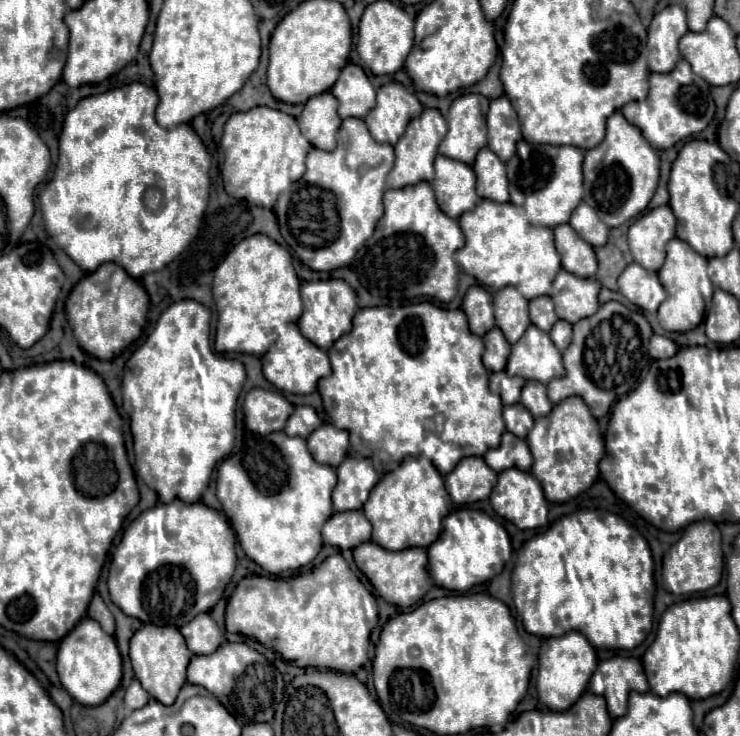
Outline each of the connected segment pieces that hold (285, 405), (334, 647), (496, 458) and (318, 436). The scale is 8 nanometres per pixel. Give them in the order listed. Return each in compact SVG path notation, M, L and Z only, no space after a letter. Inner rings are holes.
M255 387L245 395L243 401L245 427L261 435L283 431L293 409L295 407L281 393Z
M339 553L291 579L245 577L227 603L227 631L253 637L299 667L355 673L369 659L369 637L378 623L376 600L363 585Z
M503 433L499 449L489 449L483 457L491 469L497 473L505 469L531 469L531 451L527 449L527 441L515 437L513 433Z
M325 423L319 429L315 429L315 433L311 433L311 437L307 439L307 445L319 463L337 467L347 457L349 433Z

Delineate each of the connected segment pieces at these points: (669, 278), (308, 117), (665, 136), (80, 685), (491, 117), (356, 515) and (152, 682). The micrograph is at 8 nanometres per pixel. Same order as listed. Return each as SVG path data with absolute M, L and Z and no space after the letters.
M671 239L667 245L667 259L659 269L659 279L667 291L667 299L659 305L657 311L659 325L667 331L679 331L679 333L695 329L703 321L713 295L713 285L711 279L707 277L707 259L695 253L685 241Z
M329 91L307 101L299 117L299 127L303 135L313 147L323 151L335 149L339 125L341 117L337 115L337 101L335 97L331 97Z
M685 59L671 73L651 73L649 75L649 95L645 101L627 103L621 113L625 119L639 127L643 137L647 137L653 149L669 149L679 141L701 133L715 115L715 103L711 97L711 87L701 77L695 77L691 65Z
M81 619L79 625L59 643L57 673L61 685L77 703L87 707L101 705L121 683L121 655L117 651L115 639L103 633L95 619Z
M497 97L491 101L491 109L487 115L487 127L489 127L489 149L503 157L501 161L507 163L515 155L517 141L521 139L521 127L517 113L513 111L509 99Z
M363 511L333 513L323 525L323 543L339 549L355 549L371 539L371 523Z
M151 623L143 625L139 633L131 639L129 657L133 663L135 677L143 685L143 689L157 699L163 705L173 705L177 699L179 689L185 685L185 669L193 657L193 653L187 649L183 635L175 627L155 627Z

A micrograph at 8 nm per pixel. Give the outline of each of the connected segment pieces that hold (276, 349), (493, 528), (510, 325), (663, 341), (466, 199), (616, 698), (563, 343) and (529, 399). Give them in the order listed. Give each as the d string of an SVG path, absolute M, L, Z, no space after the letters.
M298 320L297 323L281 323L281 325L275 325L275 329L269 333L271 335L271 349L261 357L261 363L263 363L263 375L265 375L265 379L271 383L271 385L275 385L279 391L285 391L285 393L297 393L297 395L307 395L307 393L313 393L315 389L317 389L317 381L319 379L323 379L323 377L327 377L327 375L331 375L331 365L329 365L329 357L327 357L327 353L323 351L323 349L319 349L317 345L311 345L311 341L307 341L301 333L299 333L298 328Z
M457 509L443 519L443 533L427 549L429 553L429 573L435 585L465 593L475 585L491 581L505 567L511 547L507 543L507 531L493 521L487 513L477 509Z
M503 287L493 297L495 325L503 331L507 341L513 345L529 327L527 299L515 287Z
M653 335L651 337L651 345L649 345L649 355L653 359L669 359L677 353L677 345L661 335Z
M437 155L435 159L435 189L437 205L451 219L459 219L465 211L471 211L479 197L475 193L475 173L461 161Z
M611 657L599 663L597 671L591 677L589 691L605 697L611 719L619 719L627 713L629 693L647 693L649 685L639 659Z
M559 319L559 321L553 325L553 329L551 329L549 335L551 335L551 341L557 345L557 349L559 349L559 351L565 351L567 345L571 343L571 323Z
M527 381L527 385L523 387L523 397L521 397L521 405L529 409L529 413L537 419L543 417L547 413L551 413L553 405L547 397L547 387L539 381Z

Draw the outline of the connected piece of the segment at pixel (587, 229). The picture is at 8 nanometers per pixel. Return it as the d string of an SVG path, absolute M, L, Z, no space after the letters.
M581 203L573 211L569 225L577 231L581 239L585 239L593 247L603 247L607 243L609 227L603 225L603 221L599 221L595 209L591 209L587 203Z

